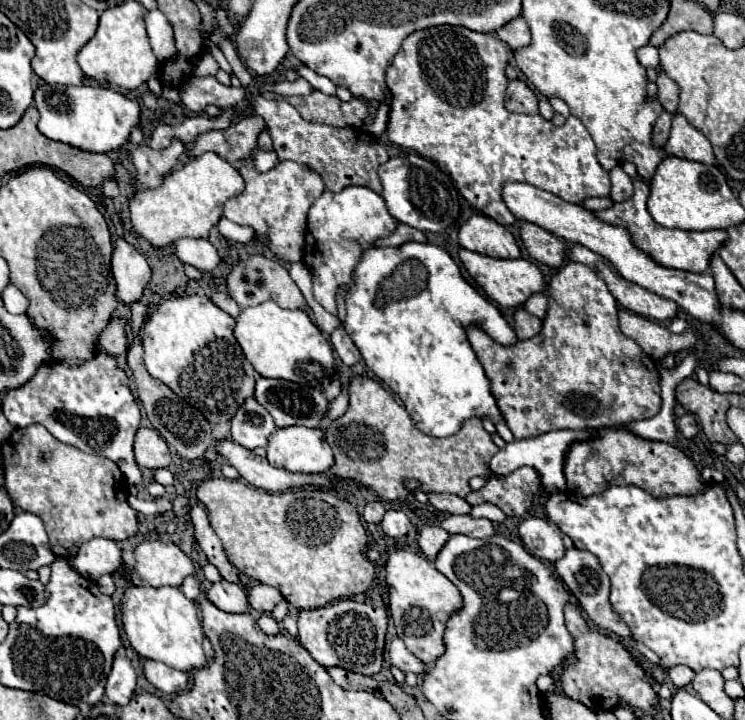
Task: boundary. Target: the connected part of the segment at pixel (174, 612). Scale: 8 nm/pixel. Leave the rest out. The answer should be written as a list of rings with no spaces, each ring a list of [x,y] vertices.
[[[128,586],[120,608],[124,632],[140,656],[164,662],[184,672],[202,668],[206,664],[206,656],[202,652],[202,626],[198,620],[198,608],[180,592],[180,588]]]

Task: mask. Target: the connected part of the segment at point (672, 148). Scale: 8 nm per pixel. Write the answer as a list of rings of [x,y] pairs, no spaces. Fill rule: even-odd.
[[[682,114],[674,116],[670,138],[664,144],[664,150],[670,156],[718,166],[718,160],[714,156],[710,140],[700,130],[696,130]]]

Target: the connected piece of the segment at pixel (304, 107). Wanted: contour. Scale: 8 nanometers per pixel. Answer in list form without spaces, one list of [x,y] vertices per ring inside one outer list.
[[[314,90],[308,96],[282,97],[273,92],[264,92],[263,97],[268,99],[286,99],[302,114],[304,120],[330,124],[330,126],[344,126],[344,128],[362,128],[364,120],[368,118],[368,106],[362,98],[352,98],[350,102],[342,102],[338,96],[322,94]]]

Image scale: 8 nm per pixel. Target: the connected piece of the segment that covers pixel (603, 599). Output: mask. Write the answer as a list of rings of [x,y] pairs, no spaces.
[[[570,548],[566,550],[566,554],[554,564],[558,576],[562,578],[562,582],[570,588],[570,592],[578,598],[582,610],[588,614],[588,618],[600,628],[606,630],[610,634],[616,634],[620,638],[632,638],[630,636],[630,628],[620,620],[620,616],[616,616],[616,610],[610,604],[610,580],[606,576],[606,572],[602,570],[602,566],[598,564],[598,558],[586,550],[578,550],[578,548]]]

